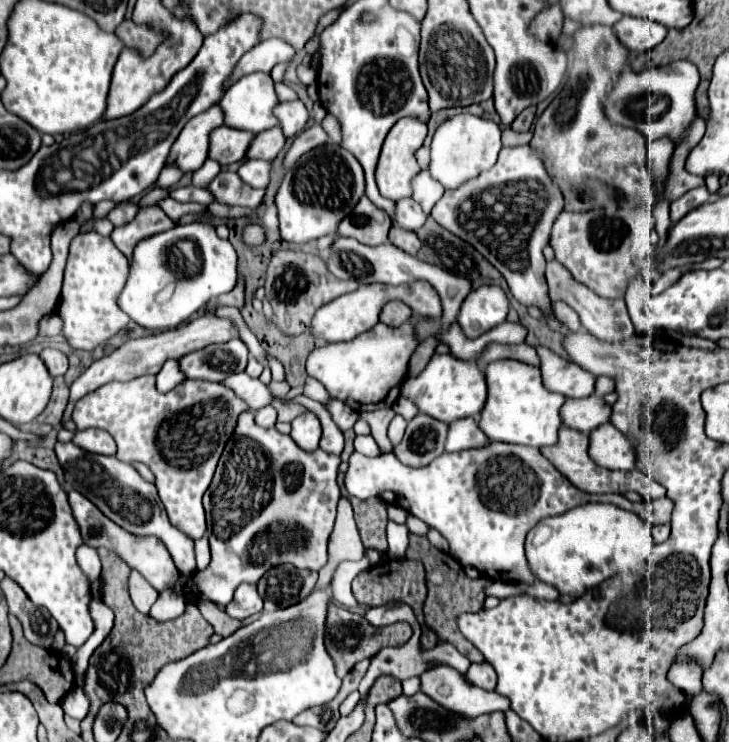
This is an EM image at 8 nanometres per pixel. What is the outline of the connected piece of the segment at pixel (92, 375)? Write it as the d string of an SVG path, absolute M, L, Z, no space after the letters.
M199 317L187 325L179 325L175 329L167 329L167 331L159 331L141 339L129 339L125 341L121 347L117 347L113 353L101 357L99 361L95 361L73 385L70 386L70 395L68 405L62 417L62 422L71 419L73 407L77 399L81 399L83 395L87 395L89 391L95 391L97 387L101 387L103 383L109 381L129 381L133 377L139 375L155 375L159 373L159 369L163 367L163 363L167 359L181 359L181 355L187 355L191 351L197 351L201 347L207 347L211 343L223 343L227 339L237 337L233 331L233 323L229 319L219 319L219 317Z

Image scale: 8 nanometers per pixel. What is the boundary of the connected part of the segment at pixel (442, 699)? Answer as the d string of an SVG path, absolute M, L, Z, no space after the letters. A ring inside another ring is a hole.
M437 667L427 671L421 679L421 691L429 695L435 703L453 711L457 715L465 715L465 719L473 719L483 713L507 711L509 699L497 695L497 691L477 689L463 681L463 675L453 667Z

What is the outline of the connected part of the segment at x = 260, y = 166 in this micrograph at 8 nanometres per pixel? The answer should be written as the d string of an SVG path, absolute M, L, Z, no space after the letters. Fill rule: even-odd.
M247 159L241 163L237 175L241 175L243 183L247 183L255 189L265 189L269 183L269 161Z

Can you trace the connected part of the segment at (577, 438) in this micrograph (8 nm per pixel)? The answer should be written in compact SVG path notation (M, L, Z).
M561 427L559 431L559 439L557 439L557 445L553 447L541 447L541 455L545 459L551 461L551 465L561 471L575 487L587 491L587 493L625 493L625 491L637 491L645 501L653 501L653 499L659 499L659 497L665 497L665 489L655 481L651 479L649 475L645 475L643 471L639 469L633 469L633 471L609 471L609 469L603 469L599 467L587 453L587 447L589 447L589 435L581 433L581 431L573 431L569 427Z

